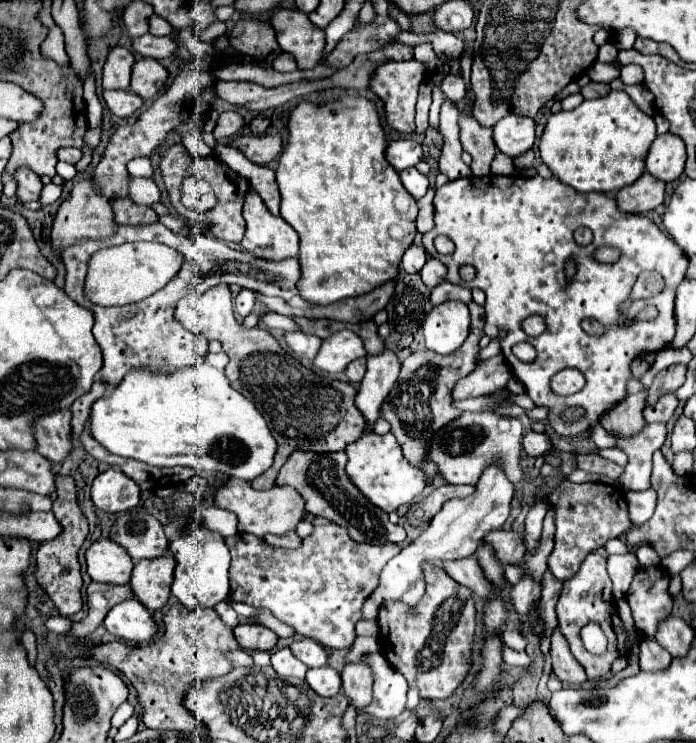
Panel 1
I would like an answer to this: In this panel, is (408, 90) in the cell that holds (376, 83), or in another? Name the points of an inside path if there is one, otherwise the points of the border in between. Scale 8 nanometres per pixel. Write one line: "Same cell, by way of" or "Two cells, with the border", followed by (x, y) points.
Same cell, by way of (385, 78), (401, 94)

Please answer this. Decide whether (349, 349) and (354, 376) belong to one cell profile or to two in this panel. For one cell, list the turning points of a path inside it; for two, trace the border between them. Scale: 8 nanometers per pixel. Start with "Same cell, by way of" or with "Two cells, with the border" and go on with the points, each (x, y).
Two cells, with the border (342, 375), (342, 373), (346, 370), (346, 367), (352, 361), (355, 361), (356, 359), (362, 357), (367, 357)

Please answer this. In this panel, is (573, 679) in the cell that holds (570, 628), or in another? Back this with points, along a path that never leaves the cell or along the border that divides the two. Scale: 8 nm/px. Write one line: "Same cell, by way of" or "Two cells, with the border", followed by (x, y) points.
Two cells, with the border (557, 628), (566, 638), (572, 655), (584, 667), (589, 682)

